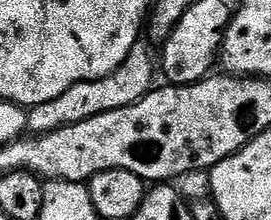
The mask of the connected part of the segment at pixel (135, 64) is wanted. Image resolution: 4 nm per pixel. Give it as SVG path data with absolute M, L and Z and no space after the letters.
M139 45L108 77L97 79L91 83L72 85L68 93L60 93L56 101L44 101L44 105L31 107L28 111L28 127L33 134L42 135L46 131L59 131L73 123L96 117L100 113L108 113L112 109L124 109L136 100L142 99L155 86L156 59L150 56L151 48Z

